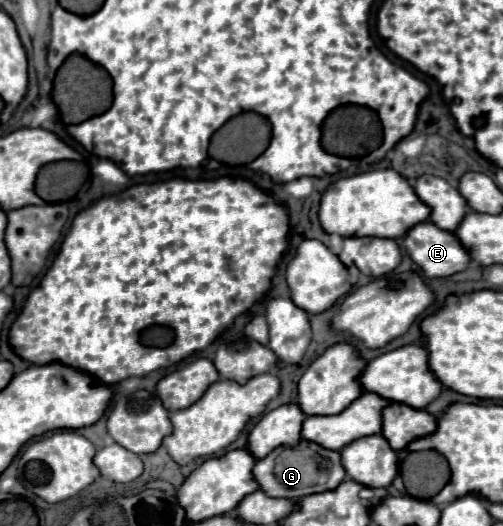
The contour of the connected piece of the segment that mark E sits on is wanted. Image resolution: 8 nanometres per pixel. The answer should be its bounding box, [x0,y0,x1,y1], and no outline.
[400,222,470,278]

